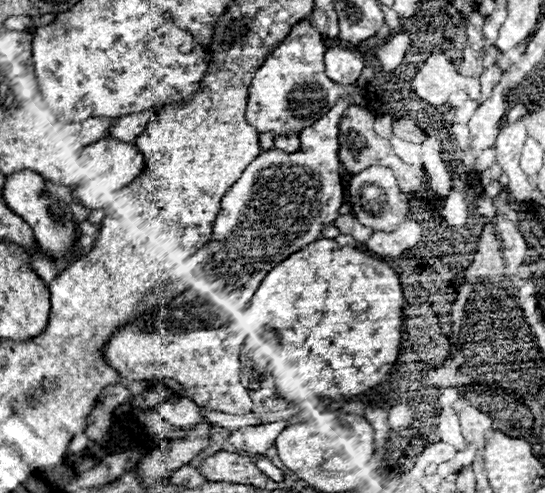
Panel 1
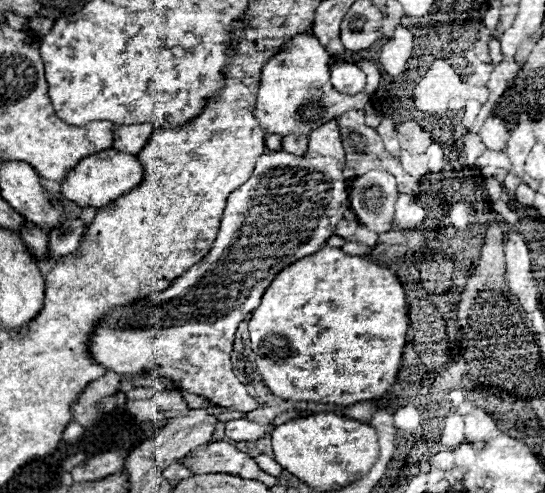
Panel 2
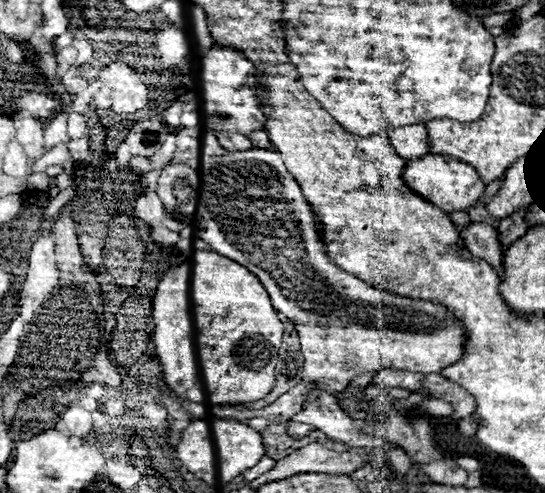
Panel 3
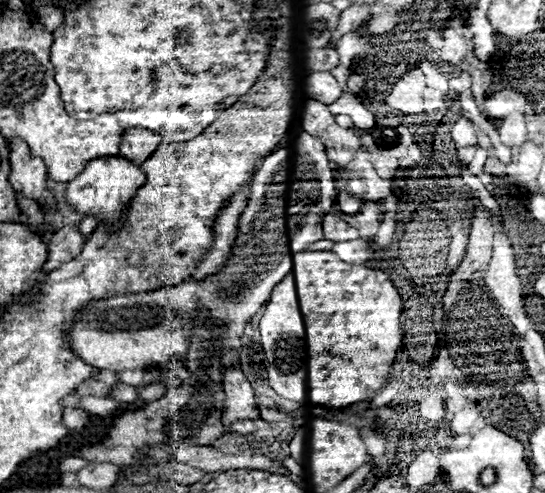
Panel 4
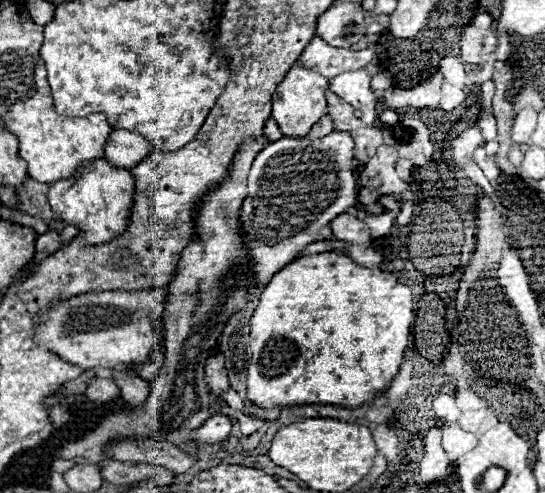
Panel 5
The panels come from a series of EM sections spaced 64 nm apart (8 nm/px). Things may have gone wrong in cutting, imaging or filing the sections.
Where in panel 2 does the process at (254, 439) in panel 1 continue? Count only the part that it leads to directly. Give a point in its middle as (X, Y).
(240, 430)

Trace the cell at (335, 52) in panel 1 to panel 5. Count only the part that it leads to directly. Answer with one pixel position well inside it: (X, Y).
(354, 86)

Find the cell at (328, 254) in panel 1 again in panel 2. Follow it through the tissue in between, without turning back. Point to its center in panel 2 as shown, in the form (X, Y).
(332, 329)

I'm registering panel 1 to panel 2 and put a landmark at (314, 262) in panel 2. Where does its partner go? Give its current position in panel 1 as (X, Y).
(309, 256)

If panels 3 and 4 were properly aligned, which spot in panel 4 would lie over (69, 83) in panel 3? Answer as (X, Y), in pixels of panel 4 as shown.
(466, 84)

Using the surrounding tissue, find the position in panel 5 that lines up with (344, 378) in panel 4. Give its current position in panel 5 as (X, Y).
(353, 378)

